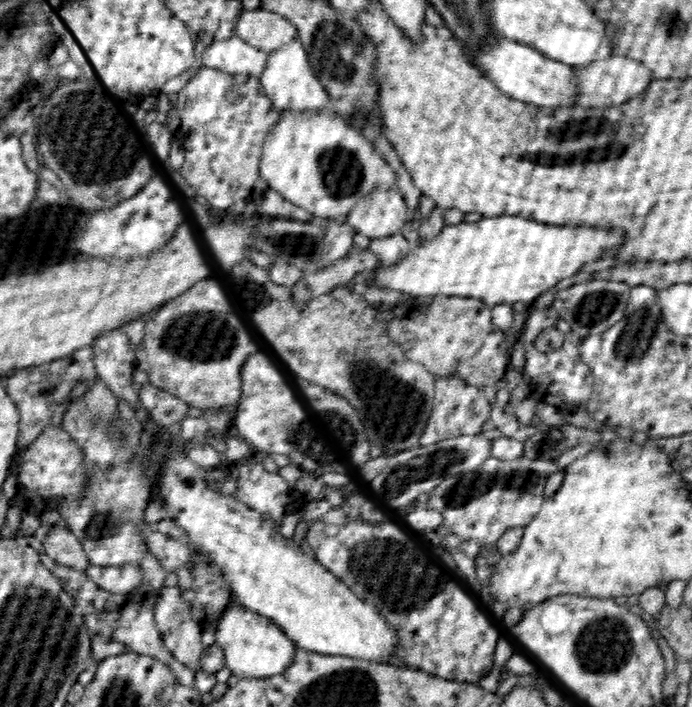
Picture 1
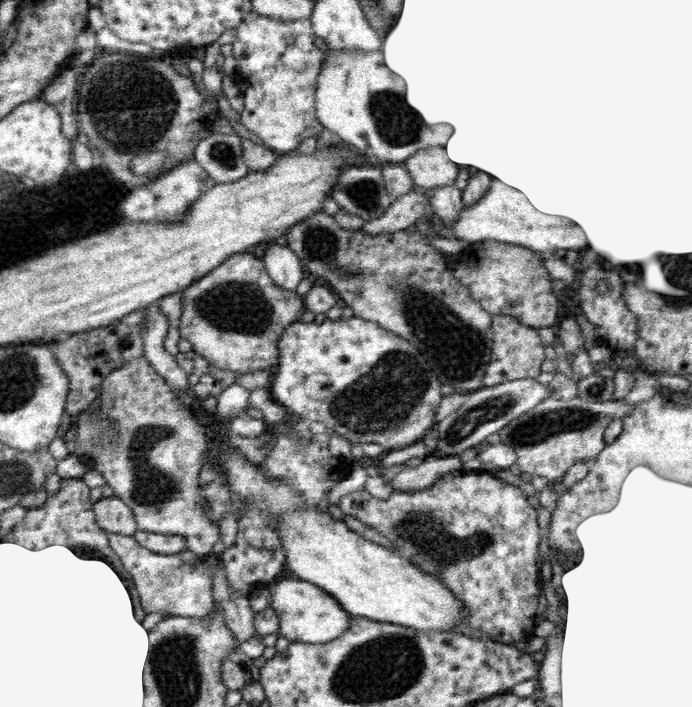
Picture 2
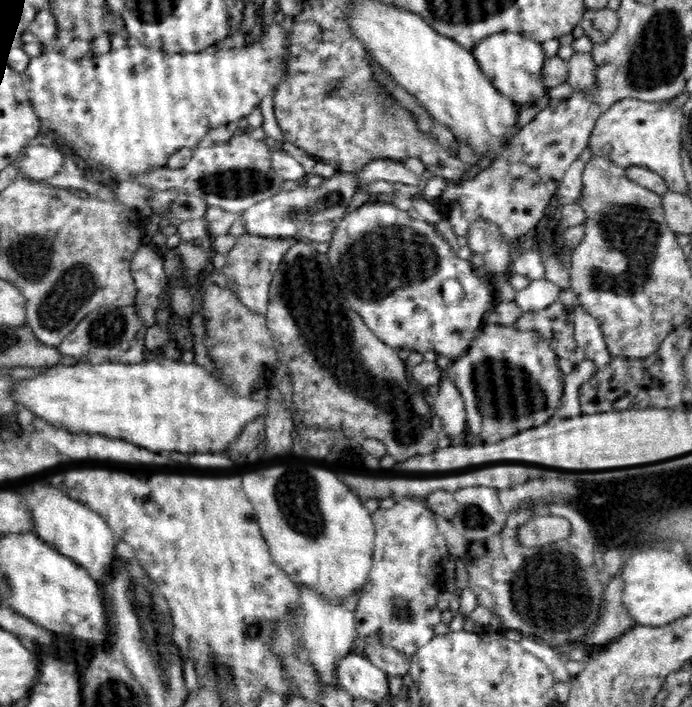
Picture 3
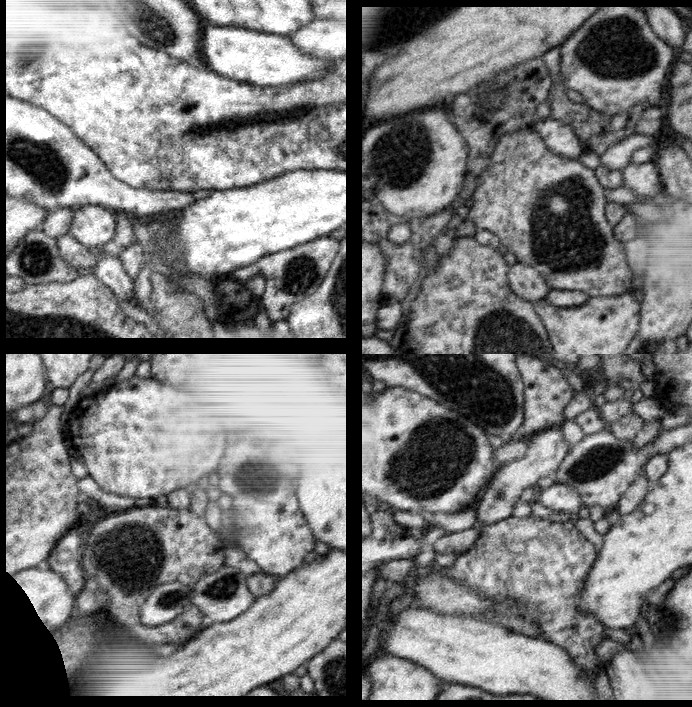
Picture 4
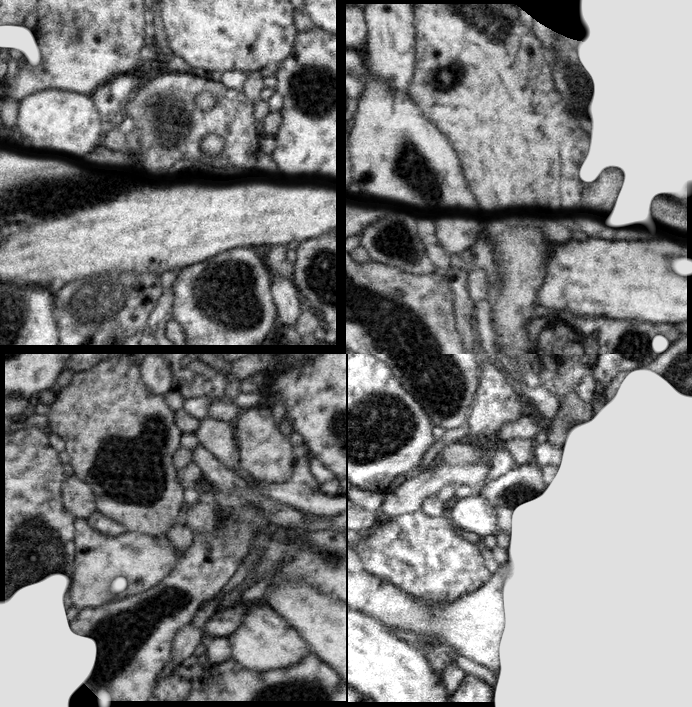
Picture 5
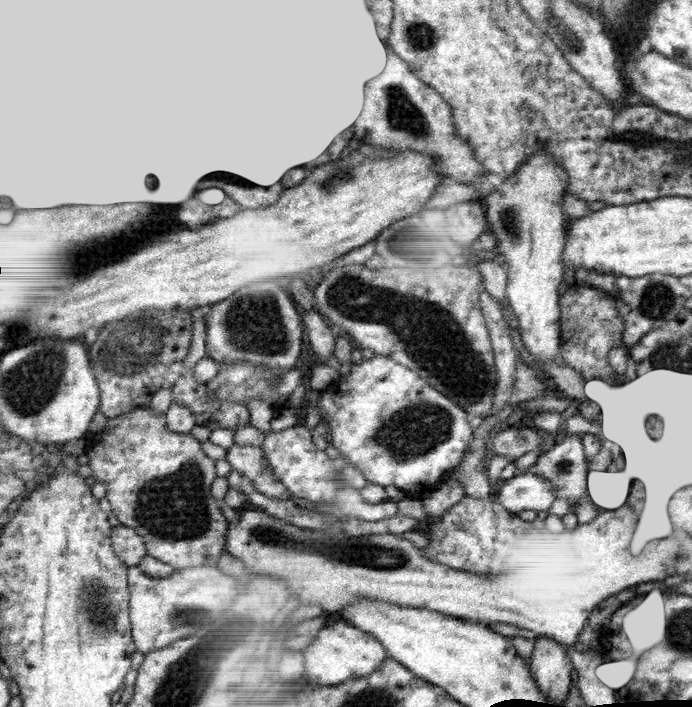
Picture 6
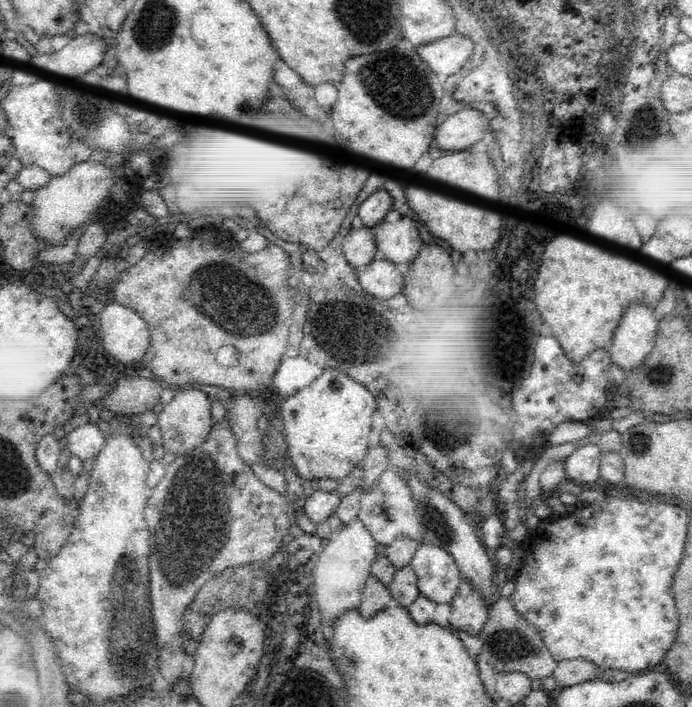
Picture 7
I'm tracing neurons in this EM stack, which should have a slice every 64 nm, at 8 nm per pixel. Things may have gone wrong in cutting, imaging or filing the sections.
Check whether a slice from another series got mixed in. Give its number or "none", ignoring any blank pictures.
7

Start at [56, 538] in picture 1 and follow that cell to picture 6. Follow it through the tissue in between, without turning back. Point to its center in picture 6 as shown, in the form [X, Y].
[128, 543]

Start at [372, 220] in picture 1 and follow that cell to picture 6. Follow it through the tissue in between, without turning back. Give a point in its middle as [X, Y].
[466, 223]

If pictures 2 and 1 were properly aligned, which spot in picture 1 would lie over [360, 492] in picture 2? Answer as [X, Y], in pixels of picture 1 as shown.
[321, 525]

